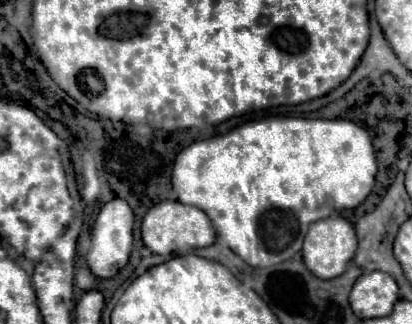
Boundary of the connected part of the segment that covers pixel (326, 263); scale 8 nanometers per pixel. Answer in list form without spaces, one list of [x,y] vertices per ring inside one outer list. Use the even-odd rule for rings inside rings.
[[[335,214],[335,216],[323,218],[315,224],[311,224],[309,234],[305,236],[305,244],[303,244],[303,262],[315,276],[319,276],[323,280],[337,278],[345,272],[347,264],[355,256],[355,250],[357,250],[357,234],[355,234],[353,224],[349,220],[345,220],[343,216]]]

